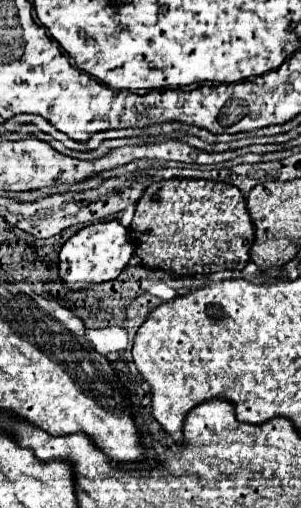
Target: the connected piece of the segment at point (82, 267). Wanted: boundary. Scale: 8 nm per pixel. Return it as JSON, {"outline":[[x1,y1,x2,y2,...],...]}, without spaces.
{"outline":[[103,221,77,231,59,253,59,277,71,291,83,291,95,283,113,281,129,263,135,251,131,233,119,221]]}

